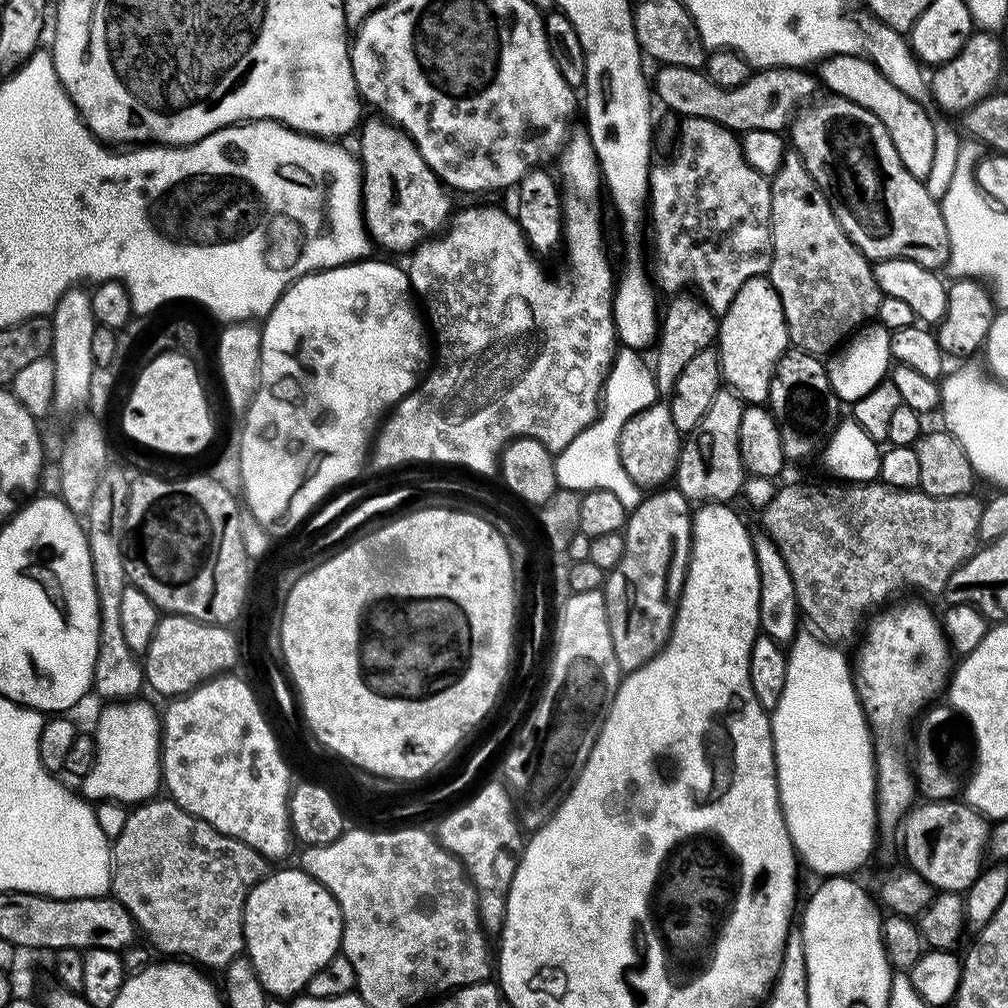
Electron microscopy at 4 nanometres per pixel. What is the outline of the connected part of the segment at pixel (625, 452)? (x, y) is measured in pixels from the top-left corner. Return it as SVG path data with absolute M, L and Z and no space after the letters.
M657 400L646 410L627 419L619 436L622 468L642 490L659 489L675 475L682 447L682 433L674 425L671 405L663 400Z

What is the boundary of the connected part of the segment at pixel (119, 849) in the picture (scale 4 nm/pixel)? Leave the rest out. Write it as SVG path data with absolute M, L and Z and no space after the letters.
M153 798L135 805L135 807L129 811L128 817L126 818L126 827L122 829L122 834L118 834L118 838L111 845L111 895L115 896L118 902L122 902L122 906L126 906L126 910L130 910L132 921L135 922L137 929L139 929L143 935L145 932L145 934L156 943L157 950L164 952L160 954L167 954L172 958L187 958L191 963L204 970L209 970L208 968L223 970L230 962L234 962L234 958L245 955L244 907L246 906L246 898L250 894L253 886L268 875L270 871L269 861L265 860L262 854L258 854L258 850L246 846L246 842L238 842L238 838L230 838L226 834L214 830L214 826L210 826L202 818L191 816L186 810L182 810L182 806L178 806L172 801L171 798L160 799L161 798Z

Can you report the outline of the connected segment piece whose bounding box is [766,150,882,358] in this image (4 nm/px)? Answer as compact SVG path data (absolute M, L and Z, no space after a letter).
M795 150L784 153L784 160L776 175L771 177L770 222L772 223L772 265L767 270L778 298L782 298L782 310L786 314L786 330L791 347L811 356L827 357L836 351L853 332L859 332L865 324L875 321L880 314L882 293L873 261L863 256L860 248L842 230L826 194L814 182L804 159Z

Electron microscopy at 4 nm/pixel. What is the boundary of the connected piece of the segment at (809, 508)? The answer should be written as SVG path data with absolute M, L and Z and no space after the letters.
M883 482L830 483L825 488L820 484L777 487L764 508L763 531L778 546L778 554L790 569L801 617L813 624L809 625L820 639L844 646L847 640L857 639L864 612L871 613L904 594L899 592L913 588L916 594L943 593L950 574L970 560L981 543L978 522L982 522L984 500L976 494L938 498L919 490L892 488Z

